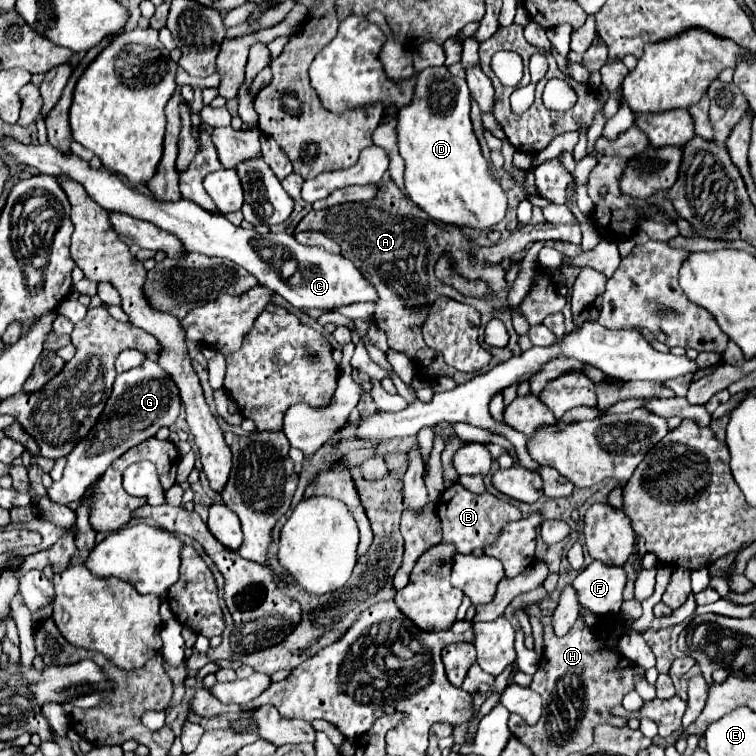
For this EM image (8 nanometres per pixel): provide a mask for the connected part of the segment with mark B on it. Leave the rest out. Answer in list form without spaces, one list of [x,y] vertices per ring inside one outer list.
[[[454,482],[450,488],[444,490],[442,498],[438,500],[438,516],[442,520],[444,540],[454,542],[460,554],[470,554],[474,548],[484,548],[488,544],[494,544],[506,524],[522,518],[520,510],[514,504],[502,502],[490,492],[474,494],[466,490],[460,482]]]

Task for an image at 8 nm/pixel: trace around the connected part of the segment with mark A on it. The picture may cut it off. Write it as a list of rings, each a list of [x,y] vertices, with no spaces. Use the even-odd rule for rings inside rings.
[[[390,180],[382,184],[382,196],[376,196],[376,200],[338,204],[326,210],[310,210],[300,220],[294,234],[306,230],[318,230],[334,238],[340,244],[342,254],[348,256],[360,268],[360,272],[364,272],[364,276],[372,280],[372,284],[376,284],[380,300],[376,302],[374,322],[386,332],[388,346],[392,350],[404,352],[418,366],[422,378],[432,380],[436,376],[448,374],[456,378],[458,384],[464,384],[474,374],[456,372],[456,368],[448,366],[436,350],[424,344],[420,332],[424,312],[428,310],[428,304],[432,304],[436,296],[444,294],[454,300],[464,300],[464,294],[456,292],[450,286],[444,286],[442,282],[436,282],[434,262],[444,250],[448,250],[454,256],[456,264],[458,262],[462,264],[464,278],[488,280],[490,288],[500,296],[504,296],[504,270],[502,264],[478,264],[472,254],[476,244],[464,236],[462,228],[444,222],[440,222],[440,228],[426,228],[428,222],[432,222],[430,216],[424,214],[420,208],[416,208],[416,204],[412,204],[412,200],[408,200],[408,196],[404,196],[398,190],[398,186]]]

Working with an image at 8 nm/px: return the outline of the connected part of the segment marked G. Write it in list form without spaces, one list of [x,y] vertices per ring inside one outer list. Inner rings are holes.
[[[146,360],[142,366],[118,374],[100,420],[92,432],[88,432],[88,436],[80,440],[80,444],[76,444],[76,448],[68,454],[64,476],[60,482],[50,486],[48,498],[60,506],[68,506],[70,502],[80,500],[90,484],[94,484],[116,458],[120,458],[128,448],[152,438],[158,428],[170,426],[178,414],[180,398],[176,396],[176,384],[164,376],[164,370],[158,368],[158,362]]]

